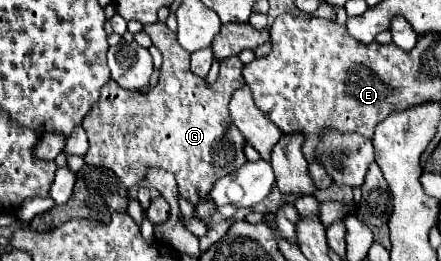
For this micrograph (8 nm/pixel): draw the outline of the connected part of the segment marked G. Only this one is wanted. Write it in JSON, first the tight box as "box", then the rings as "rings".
{"box":[83,23,247,205],"rings":[[[165,23],[145,25],[145,33],[149,33],[153,45],[163,55],[159,83],[147,93],[131,93],[111,79],[101,87],[99,103],[83,119],[89,137],[85,161],[111,169],[127,189],[145,177],[147,167],[167,169],[175,175],[179,193],[195,205],[199,197],[209,195],[211,185],[219,177],[235,173],[247,161],[243,155],[245,139],[229,117],[229,101],[245,85],[241,75],[243,63],[237,55],[229,57],[221,63],[219,79],[207,85],[191,73],[189,53],[177,43],[175,33]]]}

